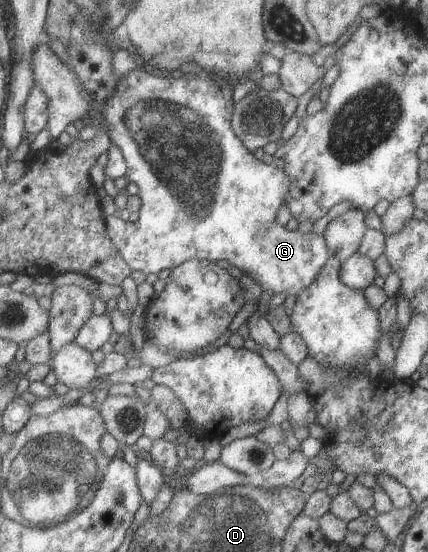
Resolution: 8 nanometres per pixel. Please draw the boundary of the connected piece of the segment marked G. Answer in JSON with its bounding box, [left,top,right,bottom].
[33,44,330,300]

